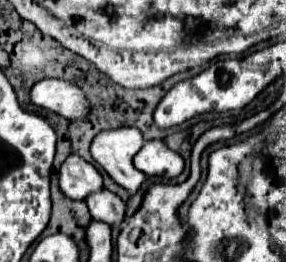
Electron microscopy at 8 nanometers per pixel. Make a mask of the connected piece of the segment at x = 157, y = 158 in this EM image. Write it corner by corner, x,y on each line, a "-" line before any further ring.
152,140
142,146
134,156
134,166
152,178
178,178
184,170
184,160
178,152
170,150
162,140

